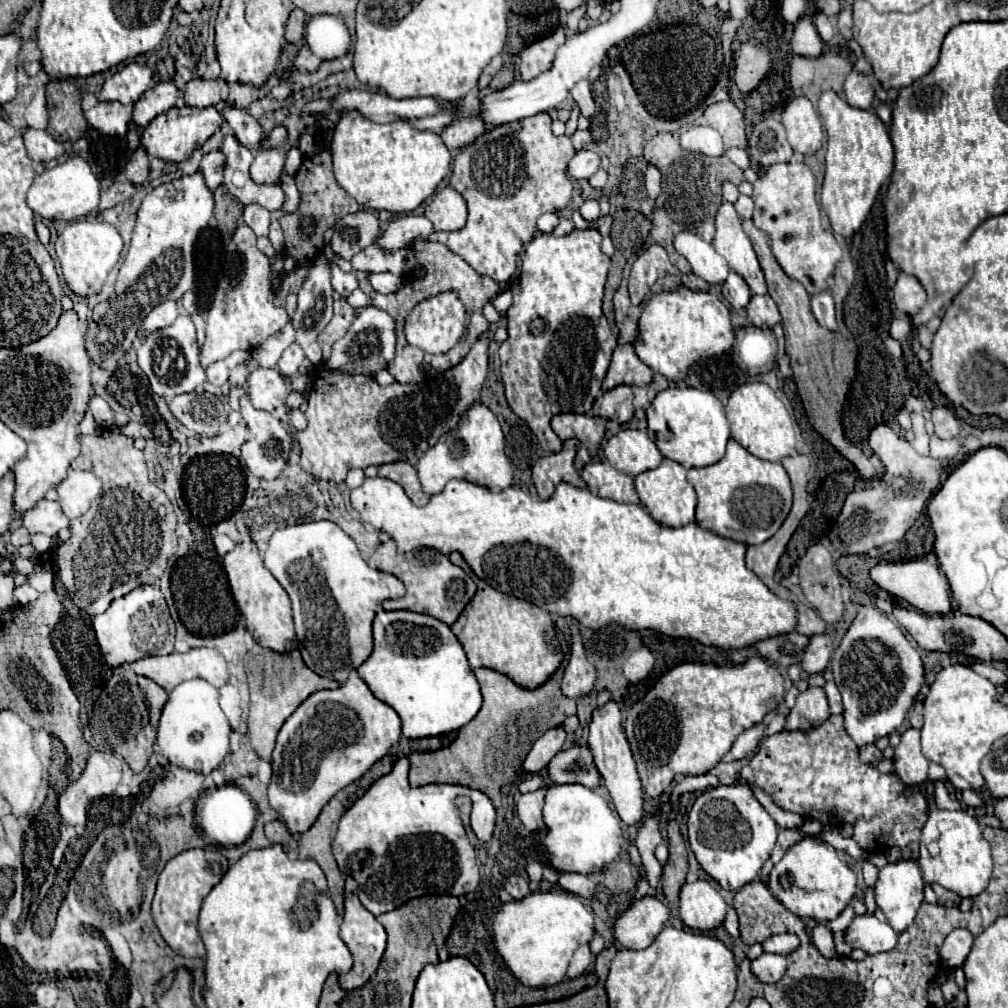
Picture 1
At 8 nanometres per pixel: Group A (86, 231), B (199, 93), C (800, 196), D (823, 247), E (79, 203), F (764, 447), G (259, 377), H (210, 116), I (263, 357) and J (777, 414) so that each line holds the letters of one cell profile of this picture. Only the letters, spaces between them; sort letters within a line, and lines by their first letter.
A
B
C D
E
F J
G
H
I

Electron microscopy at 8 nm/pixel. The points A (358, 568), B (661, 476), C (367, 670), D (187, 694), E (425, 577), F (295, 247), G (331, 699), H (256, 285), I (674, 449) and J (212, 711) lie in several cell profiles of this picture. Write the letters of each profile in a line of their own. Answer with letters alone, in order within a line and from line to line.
A
B
C
D J
E
F
G
H
I

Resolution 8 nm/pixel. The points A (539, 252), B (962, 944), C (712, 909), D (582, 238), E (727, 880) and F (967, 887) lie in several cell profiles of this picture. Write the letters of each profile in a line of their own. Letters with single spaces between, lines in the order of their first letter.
A D
B
C
E
F

